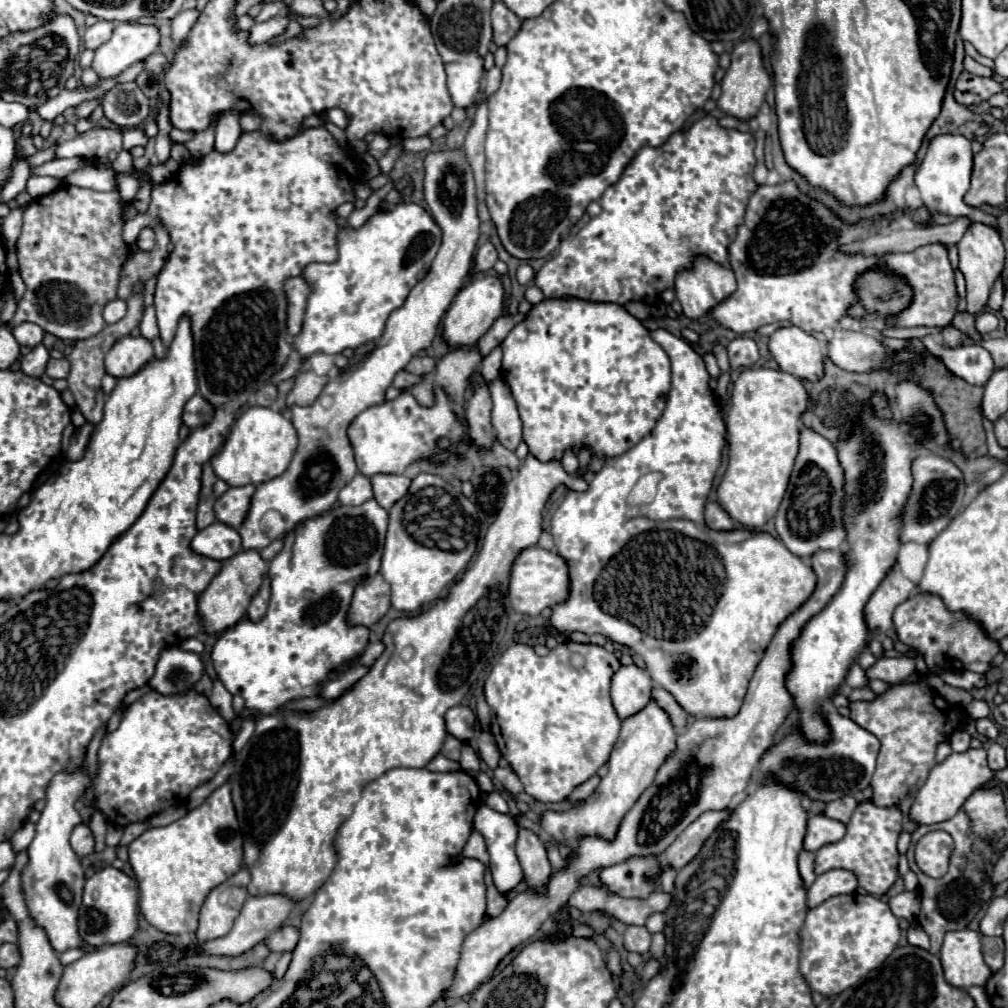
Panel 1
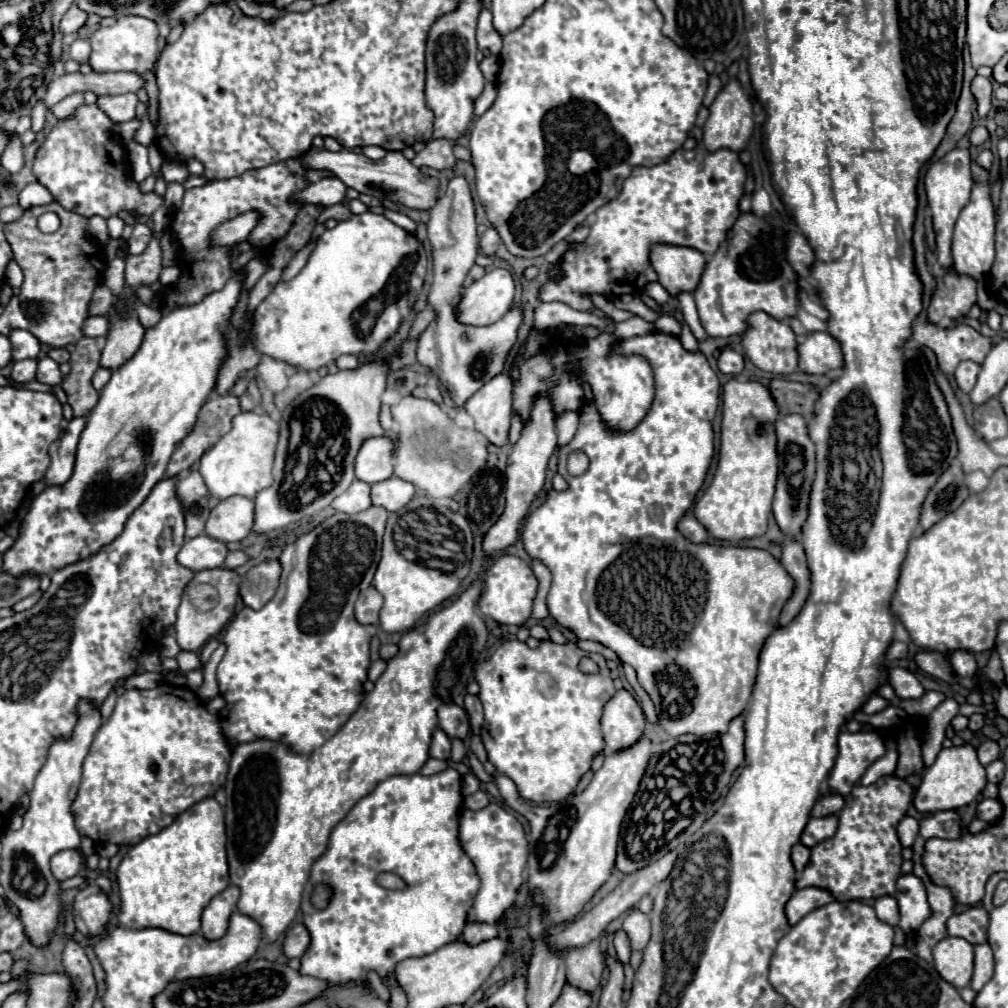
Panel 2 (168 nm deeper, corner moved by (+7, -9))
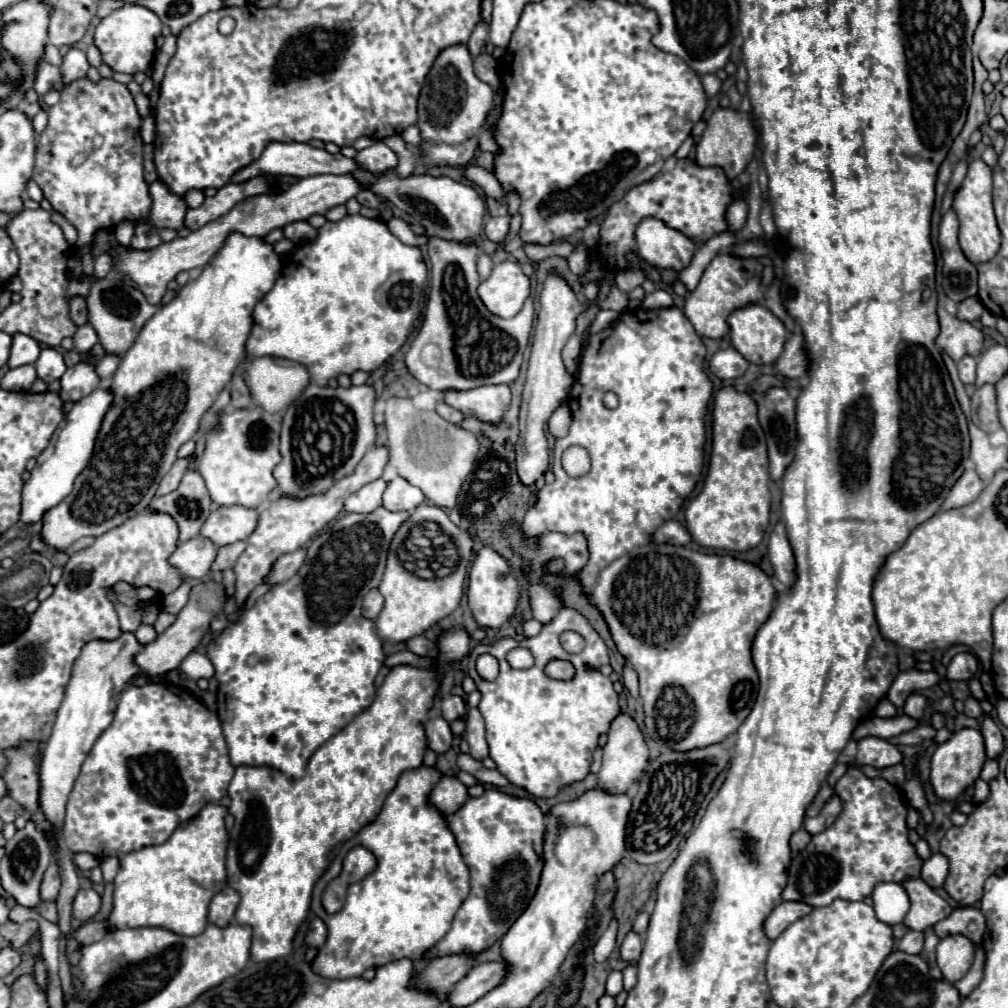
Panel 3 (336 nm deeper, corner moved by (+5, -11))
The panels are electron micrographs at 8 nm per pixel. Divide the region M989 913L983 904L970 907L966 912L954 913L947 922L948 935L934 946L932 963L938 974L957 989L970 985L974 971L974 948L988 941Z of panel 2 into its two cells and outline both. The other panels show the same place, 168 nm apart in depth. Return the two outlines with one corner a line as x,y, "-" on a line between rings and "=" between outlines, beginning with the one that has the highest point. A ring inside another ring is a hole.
983,904
970,907
966,912
954,913
947,922
948,935
964,938
975,947
988,941
989,913
=
947,935
934,946
932,963
938,974
957,989
970,985
974,971
973,944

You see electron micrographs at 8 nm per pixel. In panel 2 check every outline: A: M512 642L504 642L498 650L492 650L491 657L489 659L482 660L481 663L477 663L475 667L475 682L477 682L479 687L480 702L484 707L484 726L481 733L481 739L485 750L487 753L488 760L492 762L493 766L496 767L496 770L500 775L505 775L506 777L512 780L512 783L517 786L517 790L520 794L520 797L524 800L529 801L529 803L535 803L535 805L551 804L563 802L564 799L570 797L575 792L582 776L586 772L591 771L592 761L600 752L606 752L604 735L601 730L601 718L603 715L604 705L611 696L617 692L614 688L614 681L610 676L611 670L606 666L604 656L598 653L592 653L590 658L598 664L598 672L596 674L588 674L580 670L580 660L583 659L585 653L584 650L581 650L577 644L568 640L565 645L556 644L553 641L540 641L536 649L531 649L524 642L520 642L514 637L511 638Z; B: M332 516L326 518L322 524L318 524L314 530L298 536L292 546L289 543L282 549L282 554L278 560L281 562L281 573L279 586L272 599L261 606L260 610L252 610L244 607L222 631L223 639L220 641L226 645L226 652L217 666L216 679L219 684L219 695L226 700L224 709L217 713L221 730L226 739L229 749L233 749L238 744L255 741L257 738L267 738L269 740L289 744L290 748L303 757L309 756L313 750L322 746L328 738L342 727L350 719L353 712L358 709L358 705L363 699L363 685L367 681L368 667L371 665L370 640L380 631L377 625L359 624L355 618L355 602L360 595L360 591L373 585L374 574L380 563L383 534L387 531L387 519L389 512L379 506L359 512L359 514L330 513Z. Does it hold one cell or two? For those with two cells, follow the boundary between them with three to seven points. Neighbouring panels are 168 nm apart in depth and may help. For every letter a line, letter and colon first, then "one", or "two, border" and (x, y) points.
A: one
B: one

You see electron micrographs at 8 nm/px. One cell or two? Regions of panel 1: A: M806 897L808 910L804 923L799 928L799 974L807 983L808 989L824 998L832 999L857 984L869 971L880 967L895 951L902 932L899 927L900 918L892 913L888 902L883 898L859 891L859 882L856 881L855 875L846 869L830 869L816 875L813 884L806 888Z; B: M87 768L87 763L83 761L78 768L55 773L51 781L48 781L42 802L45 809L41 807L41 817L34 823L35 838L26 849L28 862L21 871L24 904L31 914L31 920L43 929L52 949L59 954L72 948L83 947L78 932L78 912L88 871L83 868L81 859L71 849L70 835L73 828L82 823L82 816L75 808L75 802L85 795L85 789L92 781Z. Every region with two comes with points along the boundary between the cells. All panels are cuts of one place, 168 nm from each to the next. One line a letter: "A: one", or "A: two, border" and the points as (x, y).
A: two, border (858, 891), (834, 894), (808, 909)
B: one

